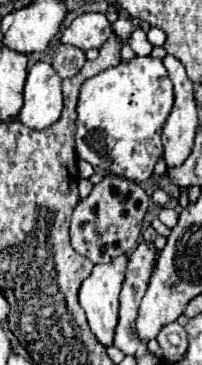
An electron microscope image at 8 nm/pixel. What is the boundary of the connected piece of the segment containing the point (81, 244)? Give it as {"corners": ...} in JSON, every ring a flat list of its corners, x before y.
{"corners":[[105,175,103,181,93,187,89,197,81,199,73,209,73,215,71,215,71,245,73,245,73,249,77,253,85,255,91,263,109,263,109,261,113,261,113,257,129,253,131,249,137,247,141,227,143,227,143,217,147,213,147,205,149,205,149,197,139,187,139,183,119,177,119,175]]}

